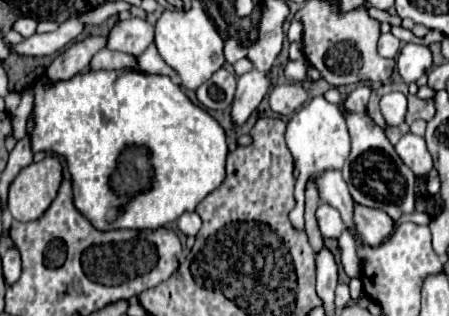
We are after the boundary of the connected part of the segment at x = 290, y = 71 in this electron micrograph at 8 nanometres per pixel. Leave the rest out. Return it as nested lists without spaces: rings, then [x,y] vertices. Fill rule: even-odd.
[[[303,60],[289,62],[289,64],[285,66],[285,76],[287,76],[289,80],[293,80],[293,82],[303,80],[303,82],[305,82],[305,86],[309,86],[309,84],[311,84],[311,82],[307,80],[307,76],[305,76],[305,62],[303,62]]]

